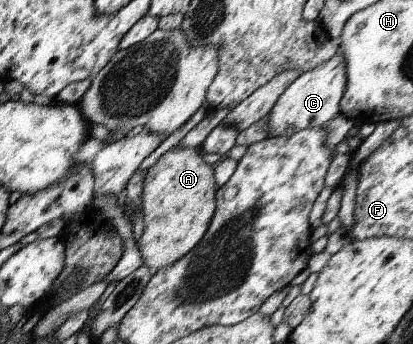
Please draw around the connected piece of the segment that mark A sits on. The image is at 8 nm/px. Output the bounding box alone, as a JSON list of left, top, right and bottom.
[137,147,219,271]

